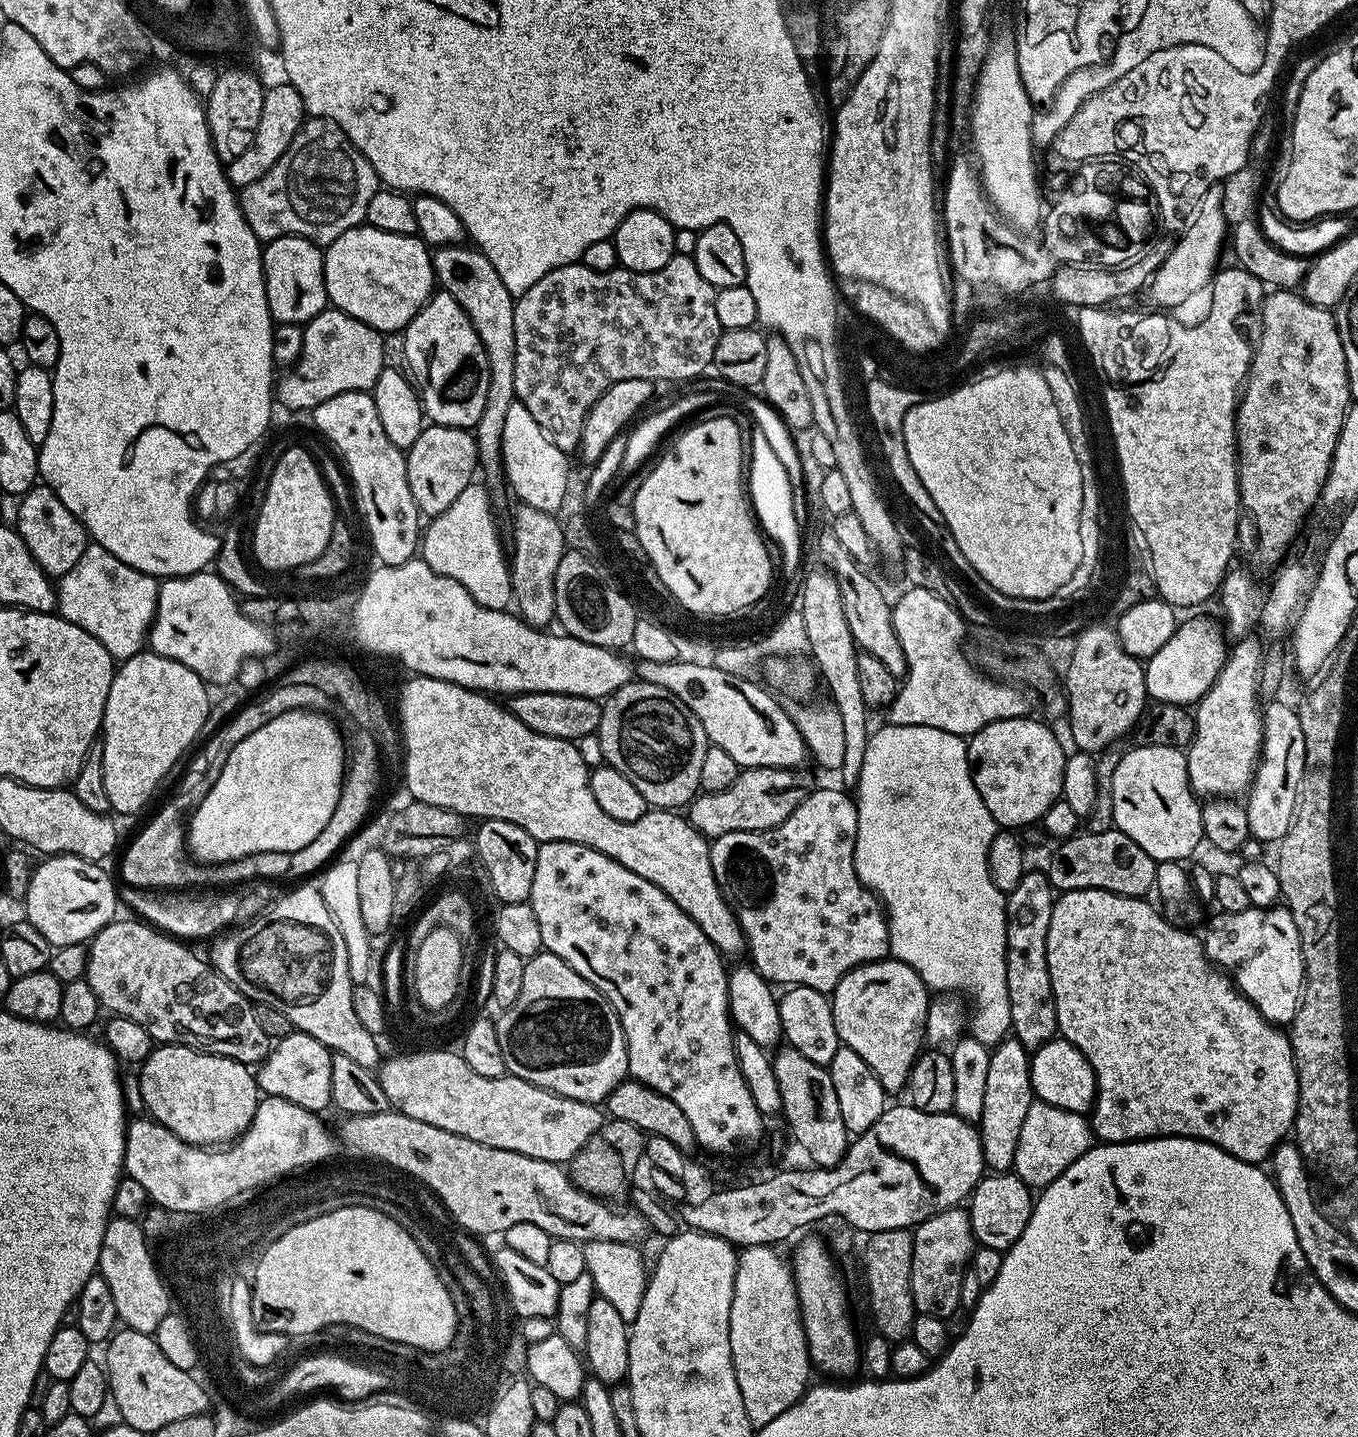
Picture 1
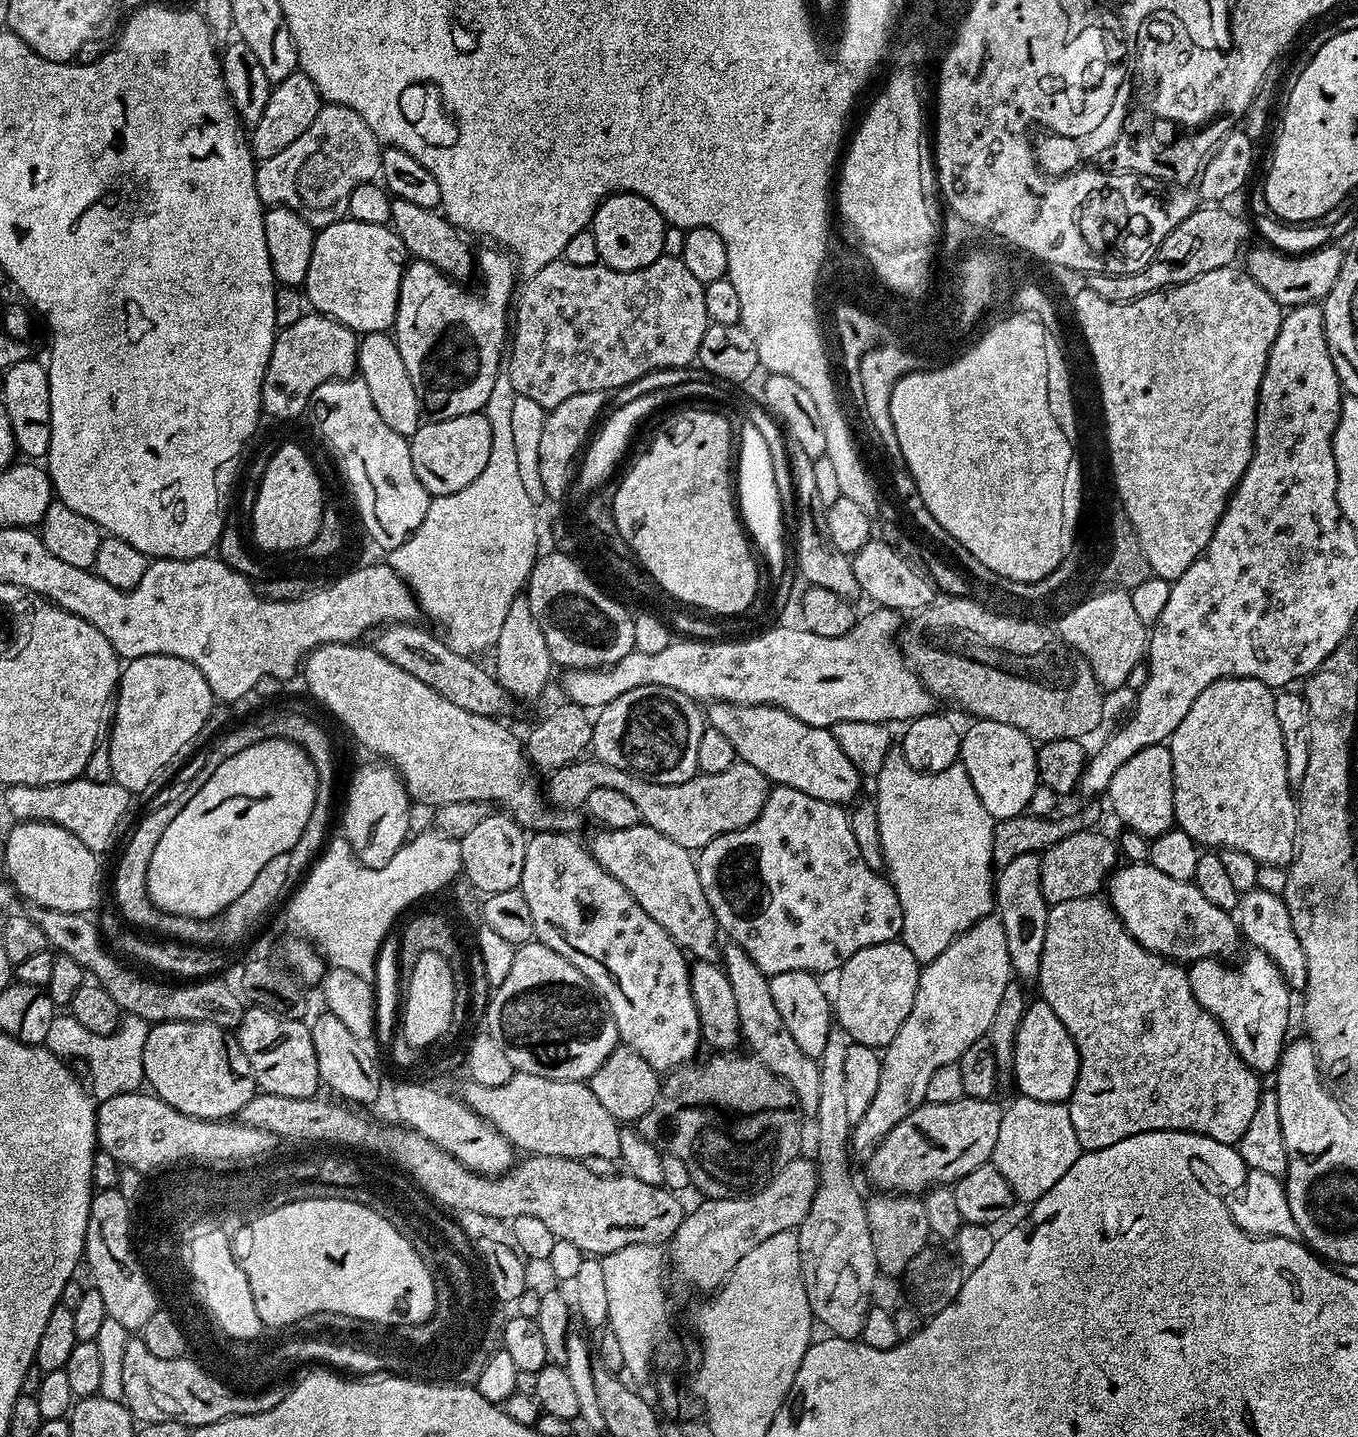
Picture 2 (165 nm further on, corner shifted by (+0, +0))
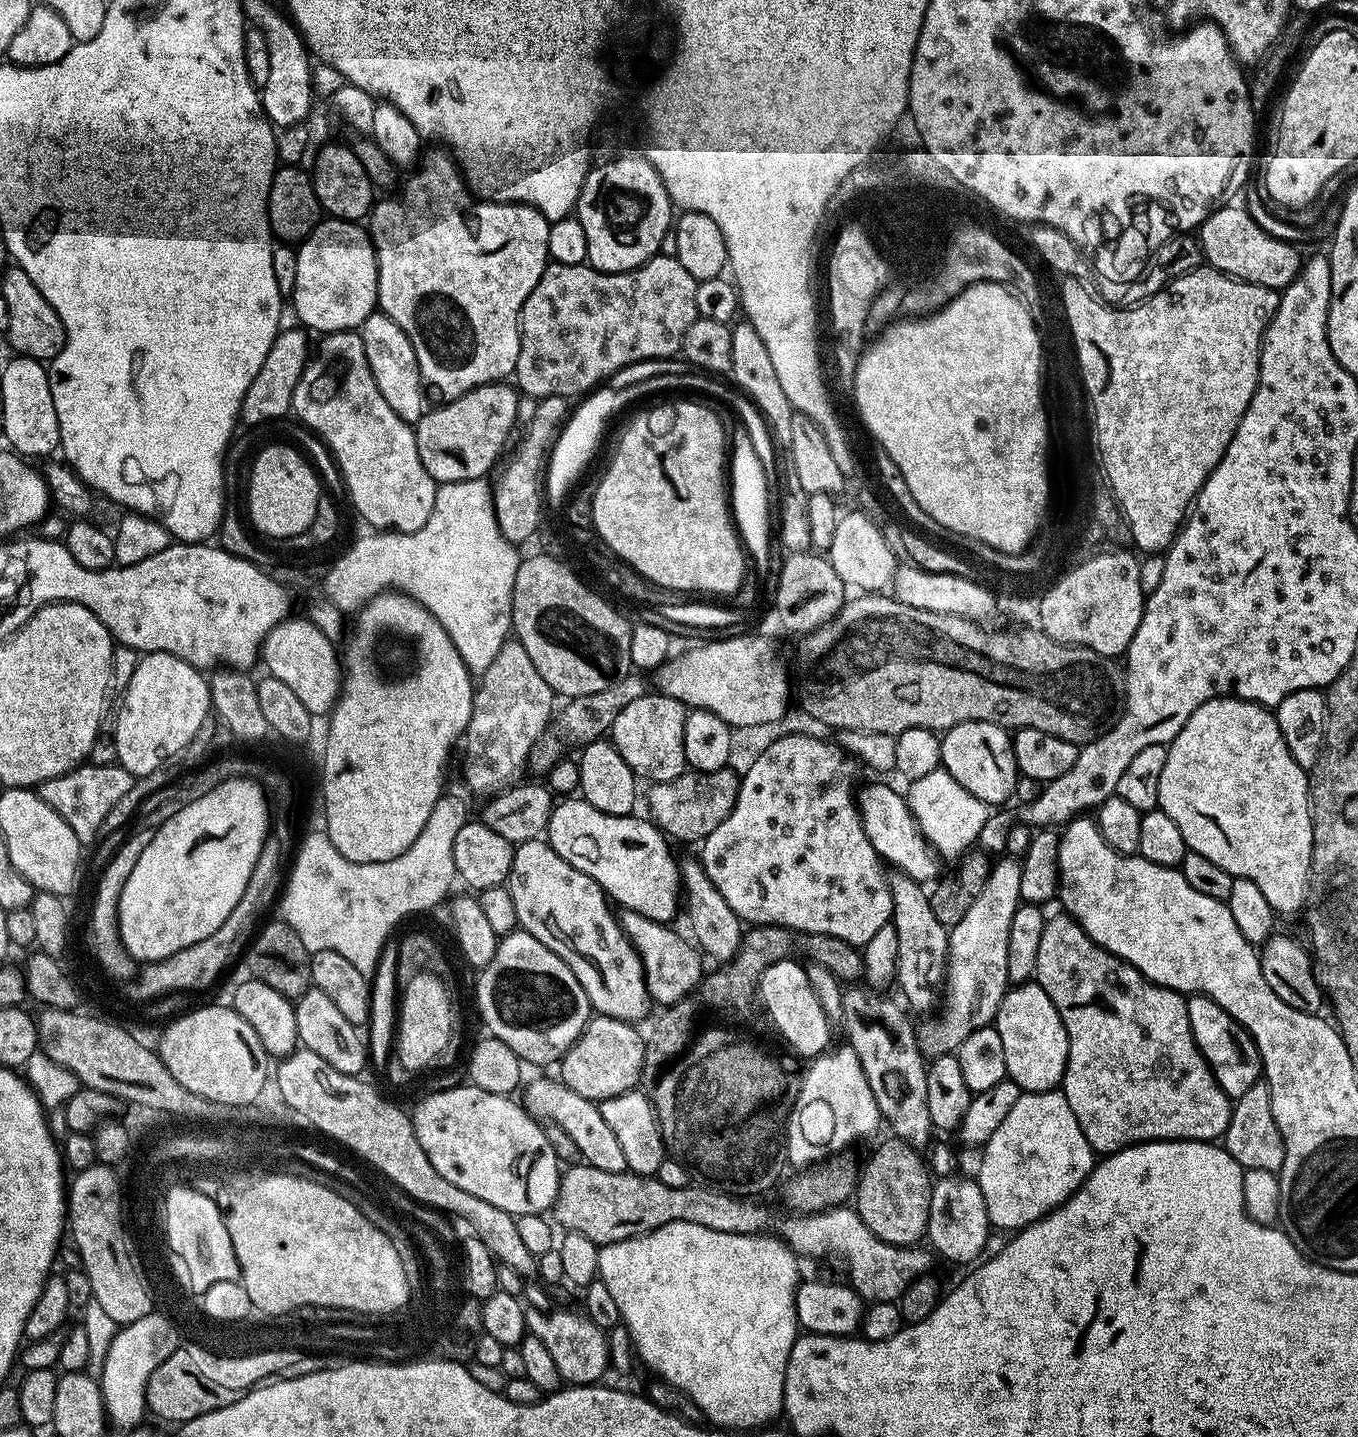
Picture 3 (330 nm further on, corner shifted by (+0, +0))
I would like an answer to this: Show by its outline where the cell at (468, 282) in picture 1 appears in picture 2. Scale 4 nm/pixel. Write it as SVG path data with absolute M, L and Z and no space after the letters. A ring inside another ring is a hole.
M393 199L392 205L390 206L390 227L393 232L398 234L404 251L409 257L434 266L442 274L446 274L451 280L457 282L468 282L468 279L472 276L472 272L474 276L474 269L478 264L477 257L474 255L474 248L472 252L471 246L463 240L465 237L462 235L461 229L455 228L448 221L448 217L441 214L436 208L423 208L422 206L414 206L414 202Z

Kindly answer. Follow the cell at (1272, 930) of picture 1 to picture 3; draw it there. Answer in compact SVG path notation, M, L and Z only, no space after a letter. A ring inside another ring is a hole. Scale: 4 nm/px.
M1192 994L1187 997L1187 1001L1190 1030L1202 1058L1206 1058L1218 1086L1229 1100L1234 1102L1242 1098L1242 1094L1246 1094L1246 1090L1257 1084L1262 1076L1260 1055L1251 1034L1209 996Z

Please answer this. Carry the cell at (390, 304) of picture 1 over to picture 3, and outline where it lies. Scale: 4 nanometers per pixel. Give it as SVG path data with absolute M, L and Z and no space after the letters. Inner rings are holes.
M335 218L327 222L317 224L299 245L298 278L294 278L290 303L299 323L313 333L351 332L378 308L376 248L359 223Z

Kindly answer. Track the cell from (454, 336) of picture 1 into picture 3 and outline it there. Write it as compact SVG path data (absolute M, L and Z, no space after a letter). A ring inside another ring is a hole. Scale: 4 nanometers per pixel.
M447 151L444 152L432 152L429 156L427 153L419 161L415 171L411 173L413 176L405 182L400 196L392 196L389 200L377 199L373 203L370 213L370 221L372 220L370 235L372 244L376 248L376 261L378 262L379 311L394 318L394 322L398 322L398 326L402 326L402 330L406 330L406 338L410 338L410 346L414 346L414 354L418 358L418 370L425 385L431 391L433 388L434 391L441 392L444 398L451 398L466 394L483 384L507 381L515 373L520 353L520 311L530 290L534 290L534 286L538 286L538 278L542 278L545 268L550 263L548 255L550 220L541 209L528 202L499 202L500 204L495 204L492 200L475 200L471 190L467 188L469 185L462 175L457 161Z

